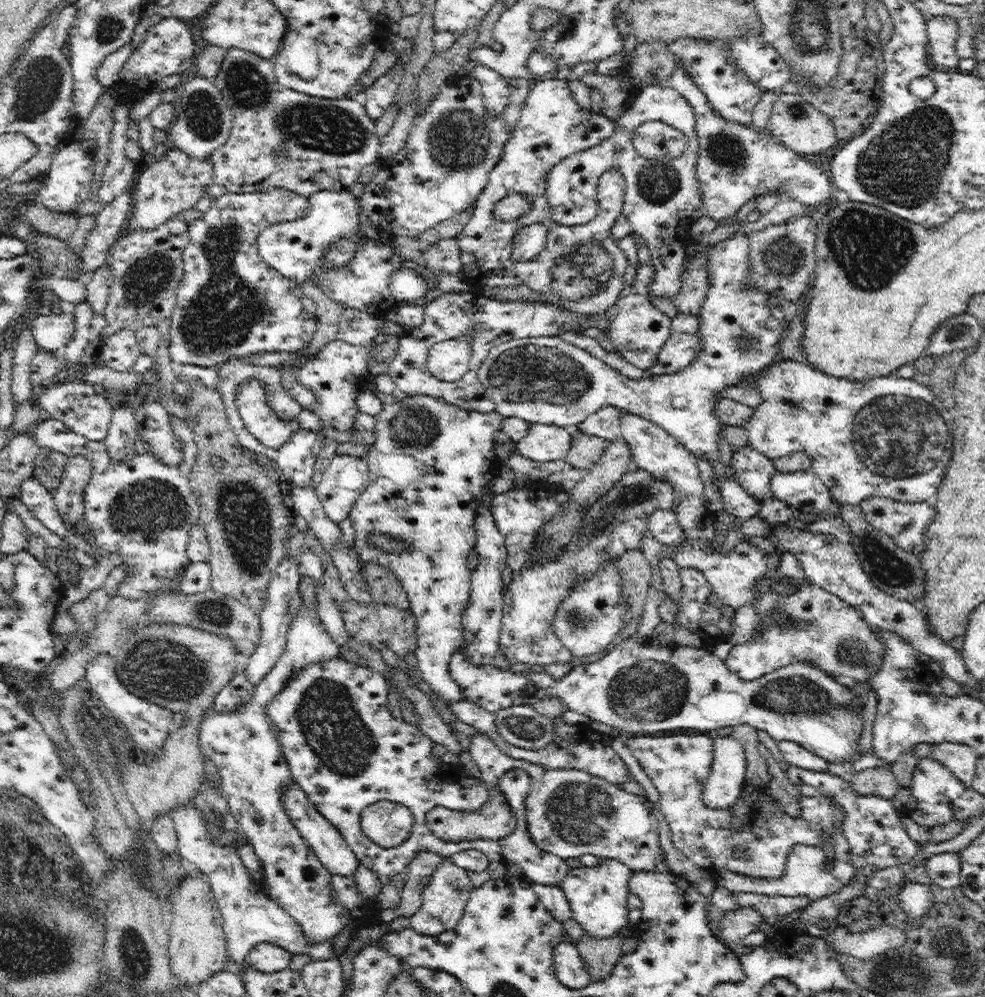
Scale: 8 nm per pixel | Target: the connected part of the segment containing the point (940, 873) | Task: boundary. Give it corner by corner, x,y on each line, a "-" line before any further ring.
958,852
934,854
925,862
929,880
941,888
954,889
960,886
961,864

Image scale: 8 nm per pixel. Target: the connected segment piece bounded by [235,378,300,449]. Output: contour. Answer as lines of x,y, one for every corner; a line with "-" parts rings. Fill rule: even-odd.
250,378
235,388
236,407
245,428
264,446
278,449
294,432
300,431
297,418
284,422
265,399
259,380

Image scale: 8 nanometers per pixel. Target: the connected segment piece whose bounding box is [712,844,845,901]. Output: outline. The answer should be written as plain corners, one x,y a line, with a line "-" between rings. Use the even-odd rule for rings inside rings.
795,844
787,856
784,868
784,874
774,880
765,878
750,878
737,872
716,872
712,874
717,886
726,887
732,893
752,892
766,896
807,896
811,900
830,896
838,892
845,884
841,880
836,880
832,874
828,874
827,864
828,856
820,846
810,846

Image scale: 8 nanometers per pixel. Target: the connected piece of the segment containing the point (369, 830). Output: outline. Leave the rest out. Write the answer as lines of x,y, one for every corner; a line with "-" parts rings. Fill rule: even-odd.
378,800
360,815
363,833
384,848
402,844
414,830
411,810
399,802

